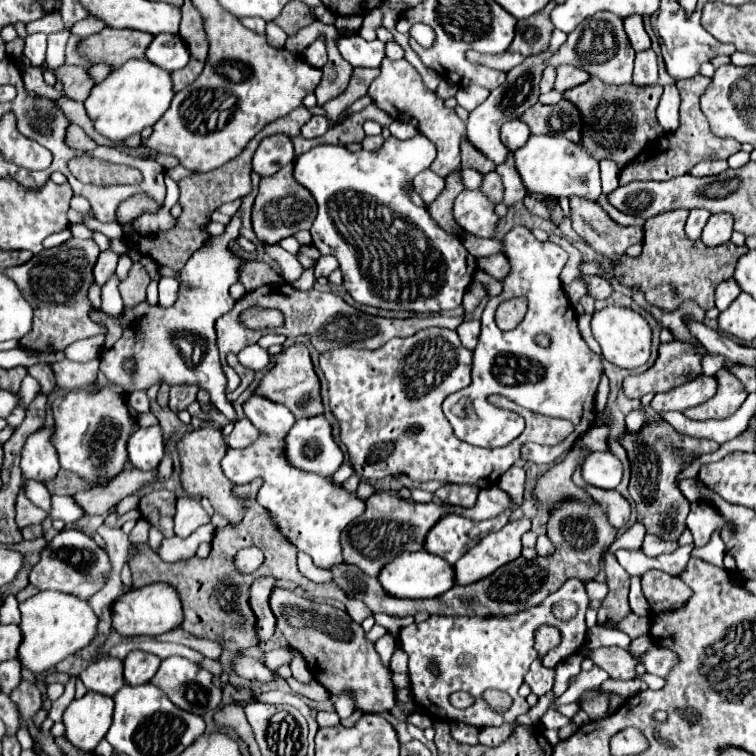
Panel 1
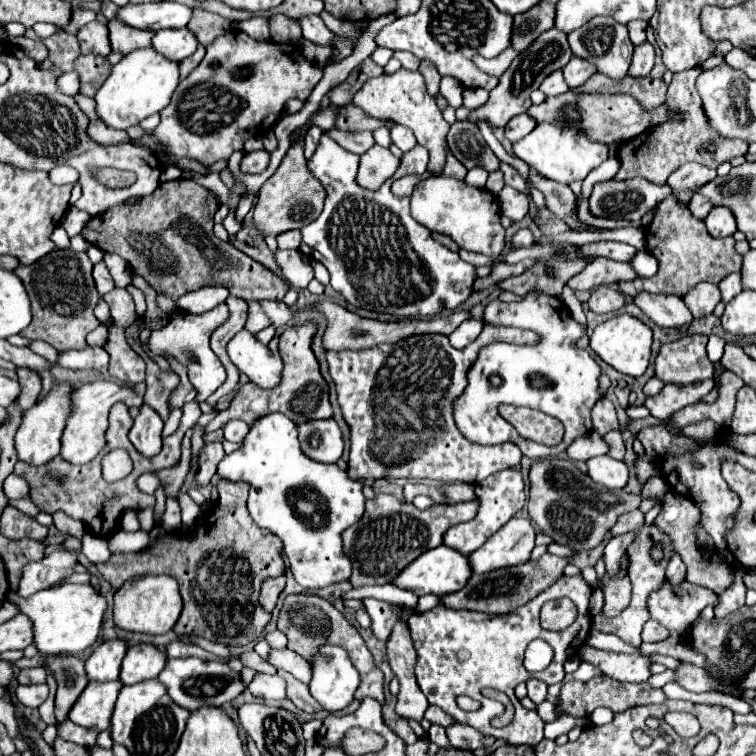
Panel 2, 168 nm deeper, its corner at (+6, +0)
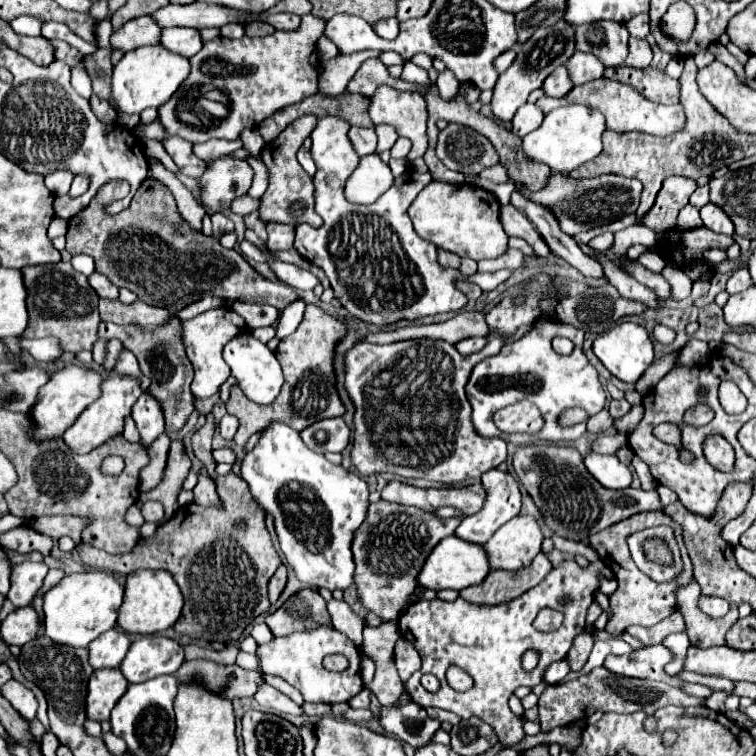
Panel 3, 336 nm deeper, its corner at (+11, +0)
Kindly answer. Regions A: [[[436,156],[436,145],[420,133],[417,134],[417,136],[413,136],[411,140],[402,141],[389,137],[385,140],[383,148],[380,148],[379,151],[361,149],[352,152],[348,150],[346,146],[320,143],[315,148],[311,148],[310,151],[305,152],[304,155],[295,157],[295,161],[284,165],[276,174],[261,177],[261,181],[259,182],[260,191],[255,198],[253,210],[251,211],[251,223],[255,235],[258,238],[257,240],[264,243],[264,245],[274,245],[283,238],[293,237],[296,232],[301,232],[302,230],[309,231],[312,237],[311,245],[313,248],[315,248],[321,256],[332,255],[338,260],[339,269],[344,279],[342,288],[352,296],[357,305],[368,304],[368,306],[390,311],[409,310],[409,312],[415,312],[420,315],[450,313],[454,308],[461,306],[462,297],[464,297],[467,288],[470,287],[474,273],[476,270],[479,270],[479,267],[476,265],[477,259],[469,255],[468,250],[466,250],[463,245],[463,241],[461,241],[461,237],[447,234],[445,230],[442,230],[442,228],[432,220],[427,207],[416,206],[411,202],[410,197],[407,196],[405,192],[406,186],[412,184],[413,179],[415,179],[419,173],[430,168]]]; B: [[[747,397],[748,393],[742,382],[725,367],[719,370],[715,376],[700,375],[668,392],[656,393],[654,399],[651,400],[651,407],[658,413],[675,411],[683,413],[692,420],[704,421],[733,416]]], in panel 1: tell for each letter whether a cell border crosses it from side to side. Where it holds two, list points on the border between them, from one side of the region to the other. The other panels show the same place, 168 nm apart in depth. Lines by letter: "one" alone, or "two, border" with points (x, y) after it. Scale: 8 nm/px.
A: two, border (293, 162), (293, 176), (311, 193), (318, 209), (309, 227), (309, 231)
B: two, border (715, 376), (715, 393), (707, 400), (695, 406), (687, 407), (683, 412)

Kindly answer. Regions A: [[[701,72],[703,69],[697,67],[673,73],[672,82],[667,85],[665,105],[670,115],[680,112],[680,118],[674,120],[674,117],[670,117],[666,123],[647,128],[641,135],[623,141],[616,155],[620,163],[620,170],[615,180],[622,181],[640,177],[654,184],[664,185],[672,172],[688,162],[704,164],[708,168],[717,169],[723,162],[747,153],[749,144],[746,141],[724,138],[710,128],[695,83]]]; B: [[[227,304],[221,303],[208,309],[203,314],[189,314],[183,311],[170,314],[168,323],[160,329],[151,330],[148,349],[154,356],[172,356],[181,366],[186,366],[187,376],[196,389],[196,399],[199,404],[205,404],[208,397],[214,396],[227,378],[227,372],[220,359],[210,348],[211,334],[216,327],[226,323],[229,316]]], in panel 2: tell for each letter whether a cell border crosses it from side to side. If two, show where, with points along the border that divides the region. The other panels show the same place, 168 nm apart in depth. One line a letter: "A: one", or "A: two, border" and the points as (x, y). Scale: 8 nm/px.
A: one
B: one

